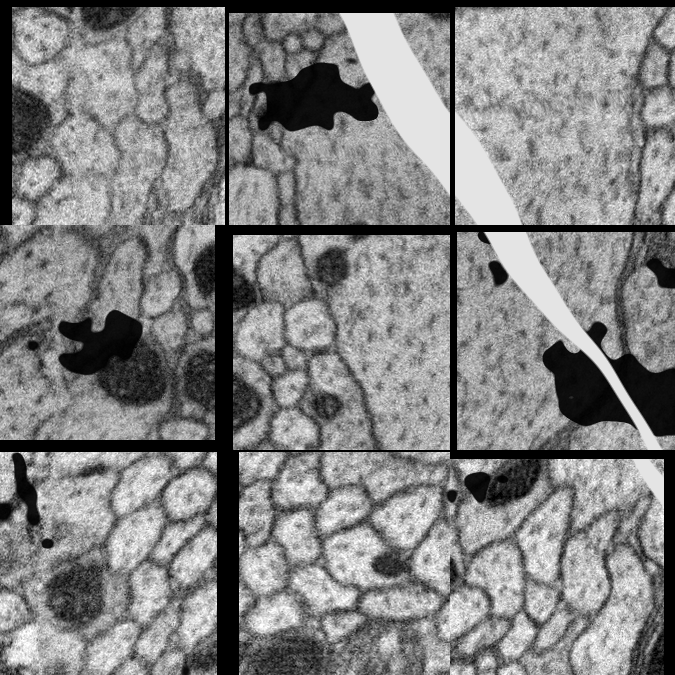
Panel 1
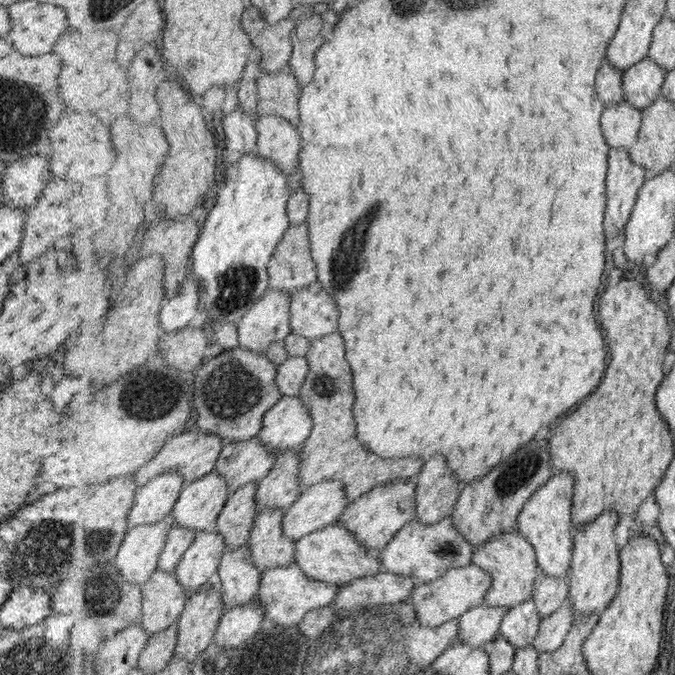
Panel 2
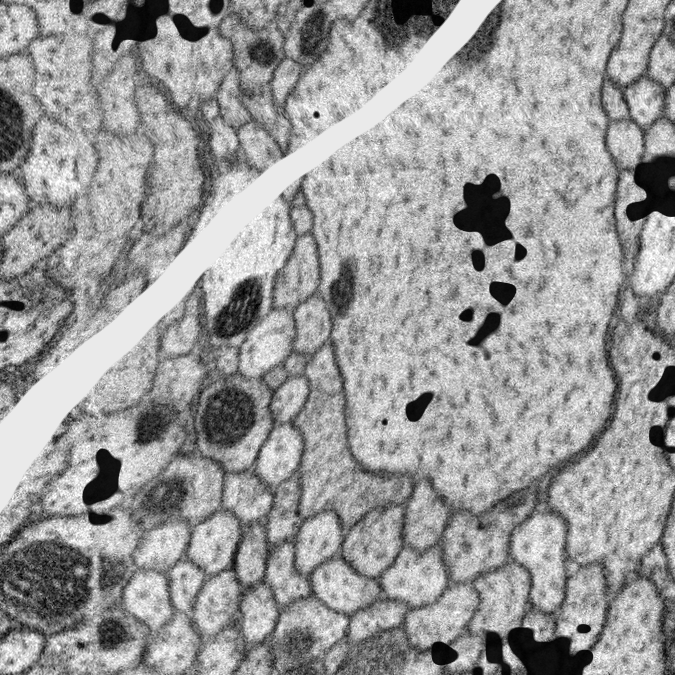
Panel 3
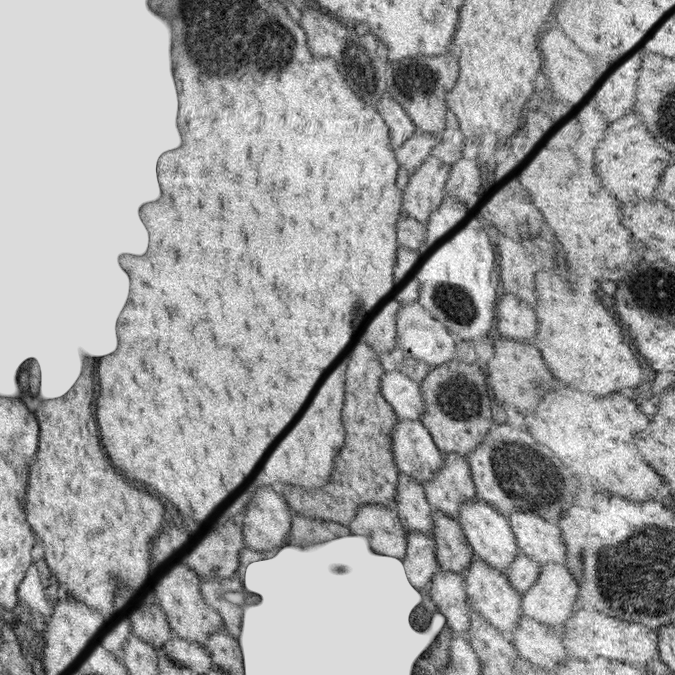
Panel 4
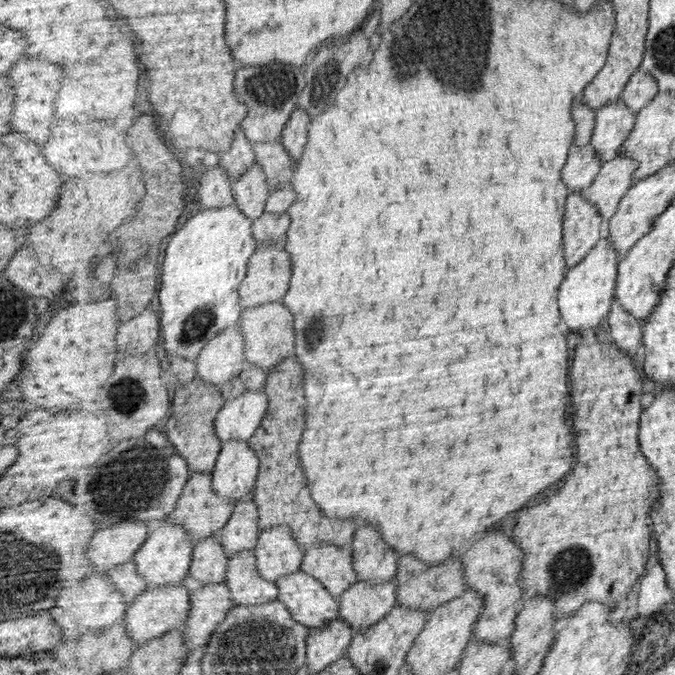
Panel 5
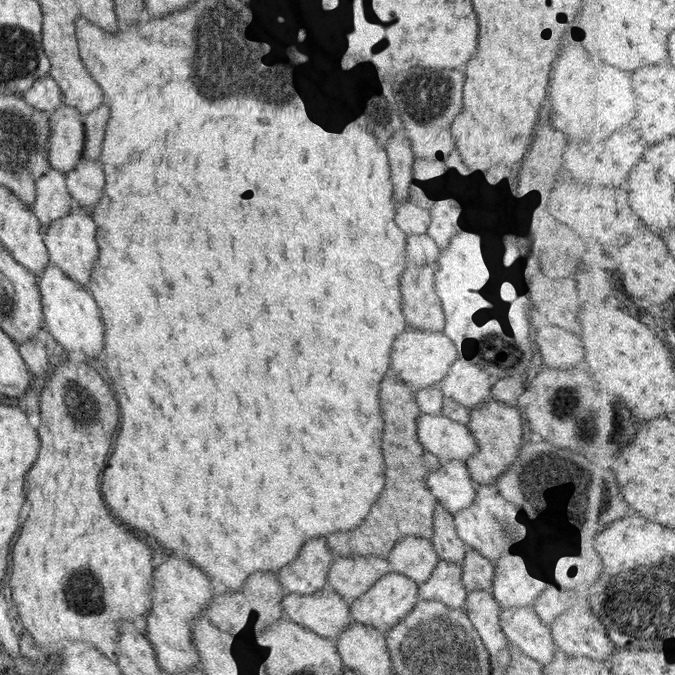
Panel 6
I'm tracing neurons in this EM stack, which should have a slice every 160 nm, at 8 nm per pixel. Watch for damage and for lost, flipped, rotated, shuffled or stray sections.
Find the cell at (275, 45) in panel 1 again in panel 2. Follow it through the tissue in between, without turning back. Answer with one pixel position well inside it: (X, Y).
(276, 41)

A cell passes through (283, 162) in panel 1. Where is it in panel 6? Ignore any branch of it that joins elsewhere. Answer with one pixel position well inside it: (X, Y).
(445, 215)

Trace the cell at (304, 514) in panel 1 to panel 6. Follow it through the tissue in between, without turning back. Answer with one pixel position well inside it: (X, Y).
(442, 585)

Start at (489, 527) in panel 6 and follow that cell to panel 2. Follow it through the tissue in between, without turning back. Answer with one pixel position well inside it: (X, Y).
(245, 462)

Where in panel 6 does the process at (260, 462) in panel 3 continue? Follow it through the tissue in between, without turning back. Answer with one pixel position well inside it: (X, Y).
(448, 484)

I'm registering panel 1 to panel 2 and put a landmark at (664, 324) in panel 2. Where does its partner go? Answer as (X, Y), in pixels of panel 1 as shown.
(674, 337)

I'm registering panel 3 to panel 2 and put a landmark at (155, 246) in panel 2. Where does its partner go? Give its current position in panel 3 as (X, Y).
(156, 244)

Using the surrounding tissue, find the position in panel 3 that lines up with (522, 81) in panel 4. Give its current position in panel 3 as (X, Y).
(150, 68)

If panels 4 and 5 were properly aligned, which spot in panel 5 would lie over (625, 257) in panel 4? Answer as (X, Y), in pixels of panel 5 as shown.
(43, 265)

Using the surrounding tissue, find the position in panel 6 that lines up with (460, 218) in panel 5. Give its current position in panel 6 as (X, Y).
(210, 213)

